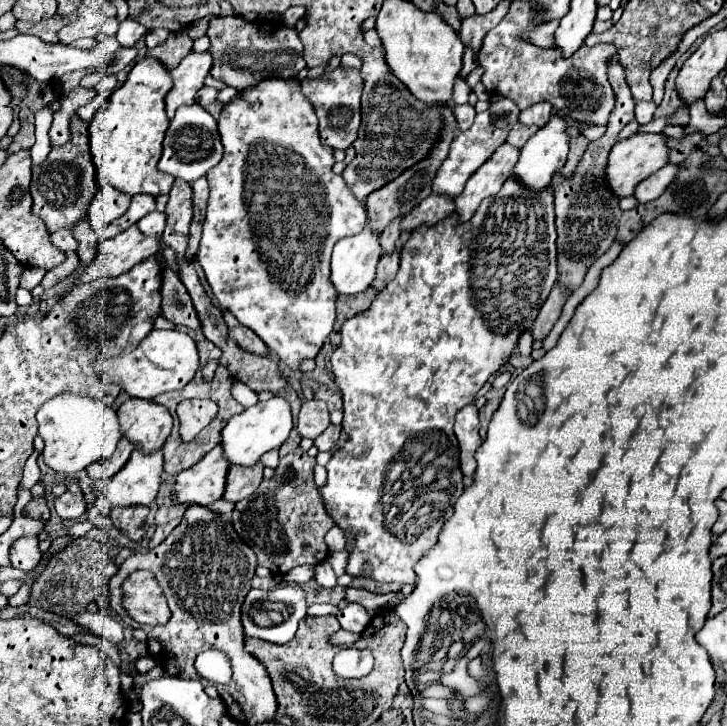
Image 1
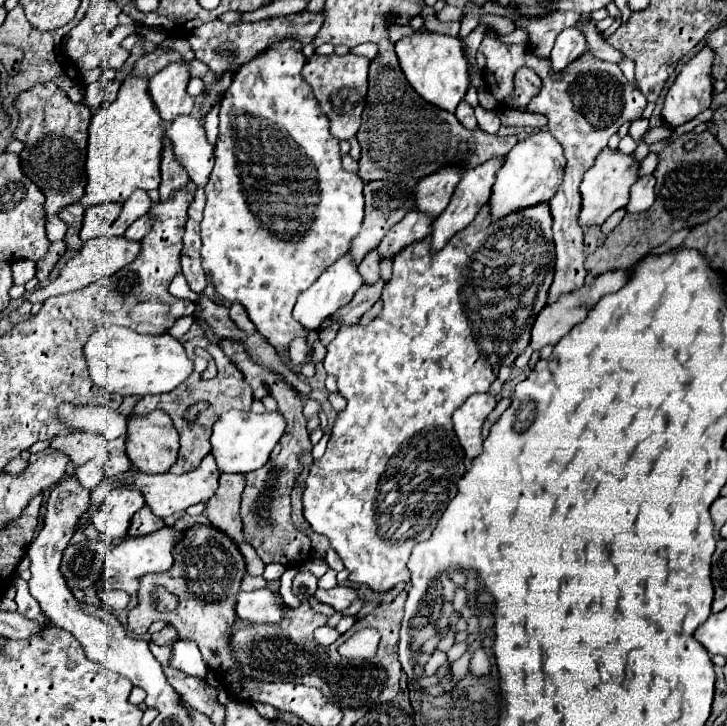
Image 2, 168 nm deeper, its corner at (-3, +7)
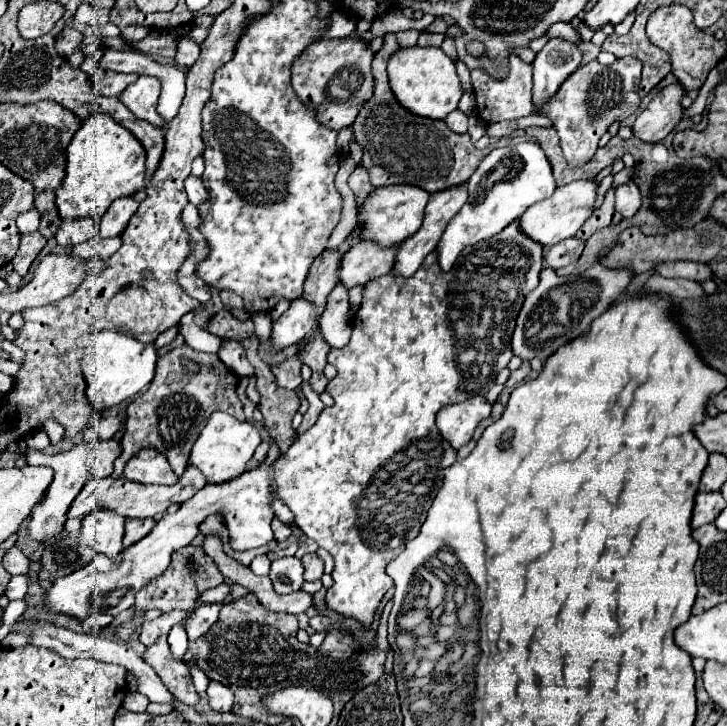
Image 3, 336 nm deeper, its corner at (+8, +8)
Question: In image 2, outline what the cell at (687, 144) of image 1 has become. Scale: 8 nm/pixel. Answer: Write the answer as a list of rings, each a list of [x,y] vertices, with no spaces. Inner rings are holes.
[[[650,152],[644,160],[642,160],[642,166],[640,166],[640,176],[646,176],[646,174],[652,174],[656,170],[656,162],[660,162],[660,156]]]

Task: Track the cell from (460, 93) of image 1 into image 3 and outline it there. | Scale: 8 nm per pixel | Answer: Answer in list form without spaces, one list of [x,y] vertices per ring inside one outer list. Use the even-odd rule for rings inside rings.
[[[463,93],[461,101],[459,101],[459,111],[463,111],[467,117],[475,113],[475,99],[473,99],[473,93]]]

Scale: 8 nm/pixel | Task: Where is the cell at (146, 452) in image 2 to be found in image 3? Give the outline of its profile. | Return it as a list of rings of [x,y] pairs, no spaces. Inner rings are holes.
[[[143,449],[137,453],[127,463],[123,477],[143,485],[175,485],[179,481],[179,477],[171,473],[167,459],[155,449]]]

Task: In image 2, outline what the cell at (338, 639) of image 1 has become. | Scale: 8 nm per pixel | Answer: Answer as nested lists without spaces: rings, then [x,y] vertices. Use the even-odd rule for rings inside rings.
[[[322,626],[314,632],[314,640],[320,644],[320,646],[330,646],[334,644],[336,640],[340,638],[340,632],[336,628],[330,628],[330,626]]]

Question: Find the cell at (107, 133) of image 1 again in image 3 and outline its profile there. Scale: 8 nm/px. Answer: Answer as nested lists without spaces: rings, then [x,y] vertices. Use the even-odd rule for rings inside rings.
[[[93,113],[81,123],[67,147],[65,167],[63,183],[55,191],[55,205],[63,221],[81,217],[99,221],[115,199],[133,195],[145,187],[147,165],[143,145],[105,113]]]

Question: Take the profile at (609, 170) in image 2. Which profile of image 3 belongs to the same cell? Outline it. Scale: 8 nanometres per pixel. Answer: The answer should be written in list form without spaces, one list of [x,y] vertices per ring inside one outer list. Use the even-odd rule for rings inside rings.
[[[573,181],[569,185],[563,185],[551,197],[547,197],[545,201],[537,201],[519,217],[521,233],[525,233],[529,239],[541,243],[543,247],[553,247],[559,241],[573,237],[581,229],[581,225],[593,213],[595,197],[597,197],[595,181]]]

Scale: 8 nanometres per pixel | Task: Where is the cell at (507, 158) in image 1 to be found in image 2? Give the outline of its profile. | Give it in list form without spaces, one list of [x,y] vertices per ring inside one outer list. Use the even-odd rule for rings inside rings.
[[[496,156],[496,158],[490,158],[488,162],[476,166],[476,168],[470,168],[462,174],[462,180],[460,184],[456,186],[454,194],[452,194],[452,200],[450,204],[446,206],[446,210],[436,218],[434,222],[434,230],[432,230],[432,250],[438,252],[440,248],[446,246],[446,242],[460,230],[464,230],[476,216],[476,212],[482,208],[484,202],[488,202],[490,198],[490,192],[492,192],[492,182],[496,180],[496,172],[498,168],[504,164],[504,158],[506,156]]]

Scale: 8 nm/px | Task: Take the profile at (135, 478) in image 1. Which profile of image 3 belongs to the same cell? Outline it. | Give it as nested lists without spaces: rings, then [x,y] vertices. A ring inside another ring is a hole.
[[[95,511],[81,521],[81,537],[83,543],[95,551],[107,555],[113,563],[121,561],[123,551],[123,521],[117,513],[111,511]]]

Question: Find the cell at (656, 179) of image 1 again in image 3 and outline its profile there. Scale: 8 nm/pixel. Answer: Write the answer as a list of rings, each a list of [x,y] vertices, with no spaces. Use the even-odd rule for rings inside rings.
[[[627,181],[625,185],[619,185],[615,189],[615,209],[625,217],[633,217],[641,207],[641,193],[633,181]]]

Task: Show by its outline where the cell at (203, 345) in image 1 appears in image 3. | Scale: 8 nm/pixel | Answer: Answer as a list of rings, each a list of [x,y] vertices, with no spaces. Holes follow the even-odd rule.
[[[181,345],[179,349],[173,349],[171,353],[159,357],[159,359],[157,359],[157,373],[155,373],[155,377],[153,377],[149,389],[147,389],[145,393],[141,393],[141,395],[127,407],[127,421],[125,421],[127,429],[125,429],[125,435],[123,435],[123,441],[121,441],[123,453],[121,453],[121,457],[117,459],[115,471],[111,473],[111,477],[113,477],[113,479],[119,479],[119,477],[123,475],[123,469],[125,469],[127,461],[135,455],[135,451],[141,451],[141,449],[147,449],[147,447],[153,447],[153,449],[157,449],[159,453],[163,453],[163,455],[167,457],[167,461],[169,461],[169,465],[171,465],[171,469],[173,469],[173,473],[181,477],[181,473],[183,473],[183,471],[187,469],[187,465],[189,465],[189,453],[191,453],[193,441],[197,441],[197,437],[199,437],[201,429],[205,427],[205,421],[209,421],[211,413],[215,413],[215,411],[225,411],[225,413],[237,417],[237,419],[245,417],[245,415],[243,415],[243,403],[239,401],[237,391],[235,391],[235,389],[237,389],[237,383],[239,383],[239,377],[237,377],[229,367],[225,367],[223,361],[221,361],[215,353],[199,353],[199,351],[191,349],[189,345]],[[183,357],[195,361],[197,365],[201,365],[201,369],[199,369],[197,373],[189,373],[189,371],[181,365],[181,359],[183,359]]]

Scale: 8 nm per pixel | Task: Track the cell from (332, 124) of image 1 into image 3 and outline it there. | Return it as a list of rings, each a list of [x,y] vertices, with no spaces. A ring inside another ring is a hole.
[[[355,35],[343,39],[319,39],[293,63],[293,89],[301,101],[317,107],[317,119],[325,127],[337,131],[349,127],[357,117],[357,111],[363,109],[373,93],[373,55],[369,45]]]

